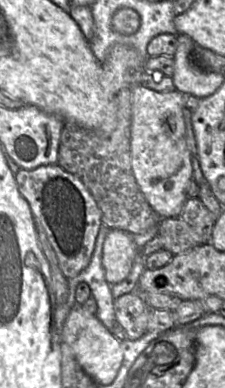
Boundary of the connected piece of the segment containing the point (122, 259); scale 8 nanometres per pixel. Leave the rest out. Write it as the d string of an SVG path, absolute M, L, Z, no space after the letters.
M110 229L104 241L102 254L106 281L114 285L125 280L138 253L139 248L132 234L120 229Z

